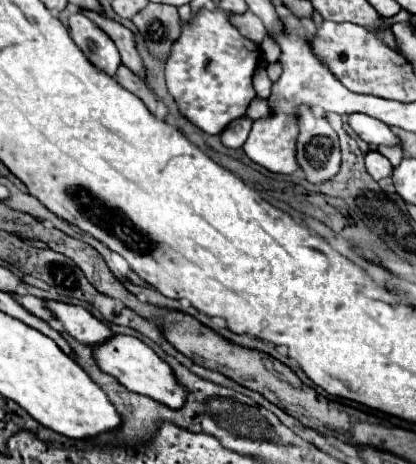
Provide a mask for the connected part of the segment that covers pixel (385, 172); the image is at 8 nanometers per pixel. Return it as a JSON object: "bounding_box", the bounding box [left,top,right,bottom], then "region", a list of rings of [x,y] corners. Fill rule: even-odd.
{"bounding_box":[365,152,393,180],"region":[[[369,152],[365,154],[365,164],[367,164],[367,172],[375,178],[375,180],[381,180],[381,178],[387,178],[391,176],[393,168],[391,168],[391,162],[381,156],[379,152]]]}

